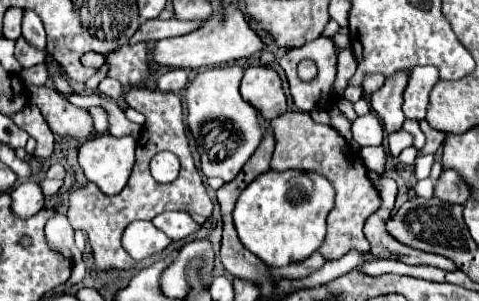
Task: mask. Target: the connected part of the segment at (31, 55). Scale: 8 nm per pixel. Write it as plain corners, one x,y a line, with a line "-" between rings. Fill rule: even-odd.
24,36
16,40
16,58
24,68
30,68
34,64
42,64
46,60
46,52
38,52
34,44
30,44

